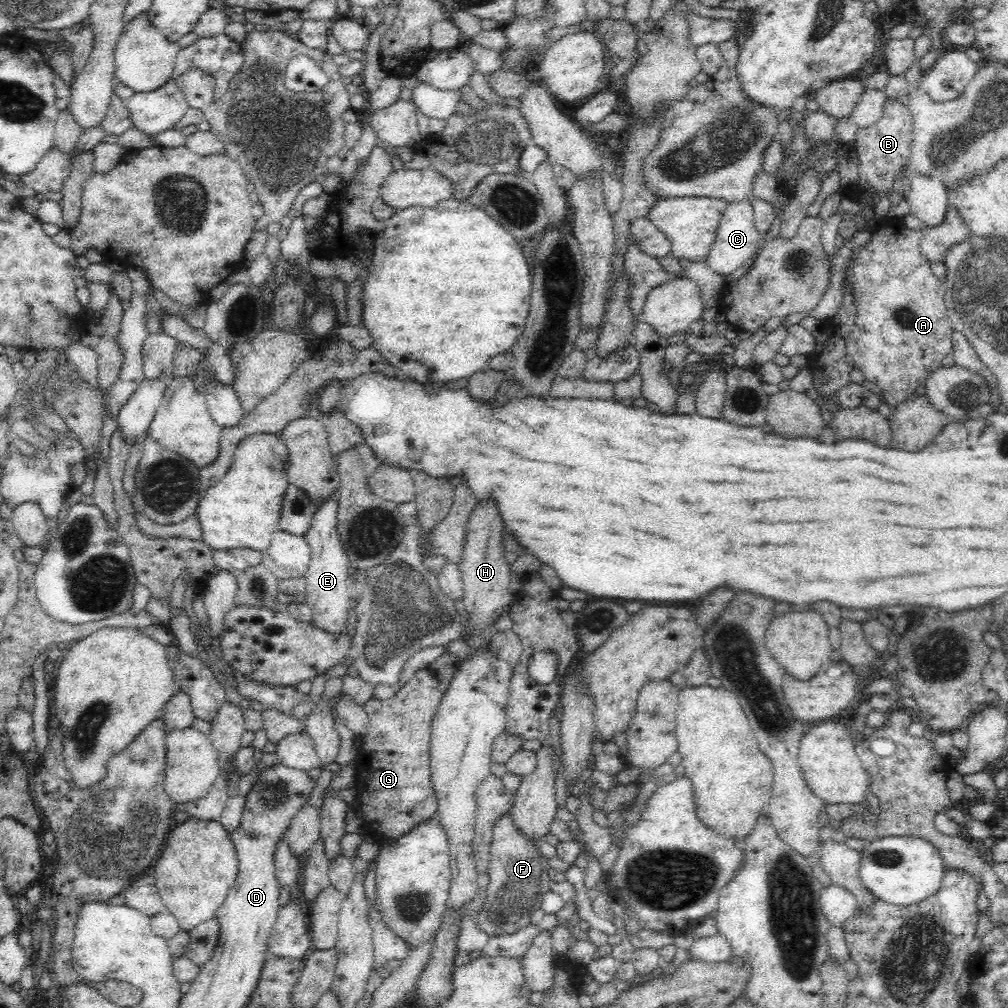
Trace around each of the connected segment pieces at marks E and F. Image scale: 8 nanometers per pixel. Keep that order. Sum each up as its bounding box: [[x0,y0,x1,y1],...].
[[303,491,353,634],[476,810,552,937]]

